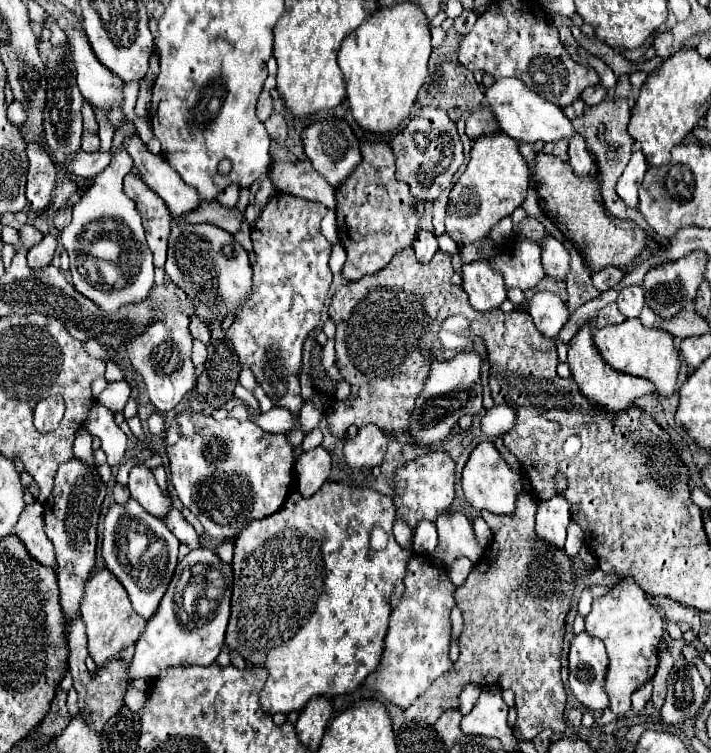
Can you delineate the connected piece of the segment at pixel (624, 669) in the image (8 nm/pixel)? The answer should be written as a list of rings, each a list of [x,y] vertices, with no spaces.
[[[622,578],[612,590],[594,600],[592,612],[586,616],[586,632],[606,644],[610,658],[610,668],[606,674],[610,710],[616,716],[624,716],[630,710],[632,692],[656,674],[658,642],[664,634],[662,616],[652,608],[646,594],[632,578]]]

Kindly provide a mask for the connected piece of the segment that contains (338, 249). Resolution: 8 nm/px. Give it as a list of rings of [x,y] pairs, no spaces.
[[[334,244],[332,246],[332,256],[330,256],[330,270],[334,274],[338,274],[344,266],[344,260],[346,260],[346,254],[344,254],[344,246],[342,244]]]

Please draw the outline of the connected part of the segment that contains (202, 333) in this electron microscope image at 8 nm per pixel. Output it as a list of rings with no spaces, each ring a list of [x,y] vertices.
[[[190,314],[190,334],[192,334],[192,338],[202,340],[204,344],[208,344],[208,340],[210,340],[208,324],[204,324],[196,314]]]

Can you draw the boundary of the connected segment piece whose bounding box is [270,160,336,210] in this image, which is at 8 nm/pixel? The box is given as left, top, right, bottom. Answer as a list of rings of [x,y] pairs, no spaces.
[[[276,160],[272,164],[270,178],[276,190],[280,192],[322,202],[330,210],[336,208],[336,188],[332,188],[326,180],[322,180],[322,176],[318,176],[310,160],[300,160],[300,162]]]

